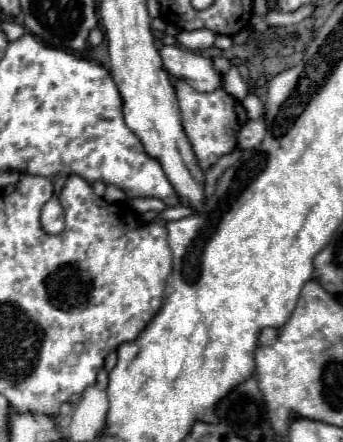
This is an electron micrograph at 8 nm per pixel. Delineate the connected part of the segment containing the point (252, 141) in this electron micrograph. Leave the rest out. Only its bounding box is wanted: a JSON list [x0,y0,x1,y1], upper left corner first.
[237,121,265,149]

